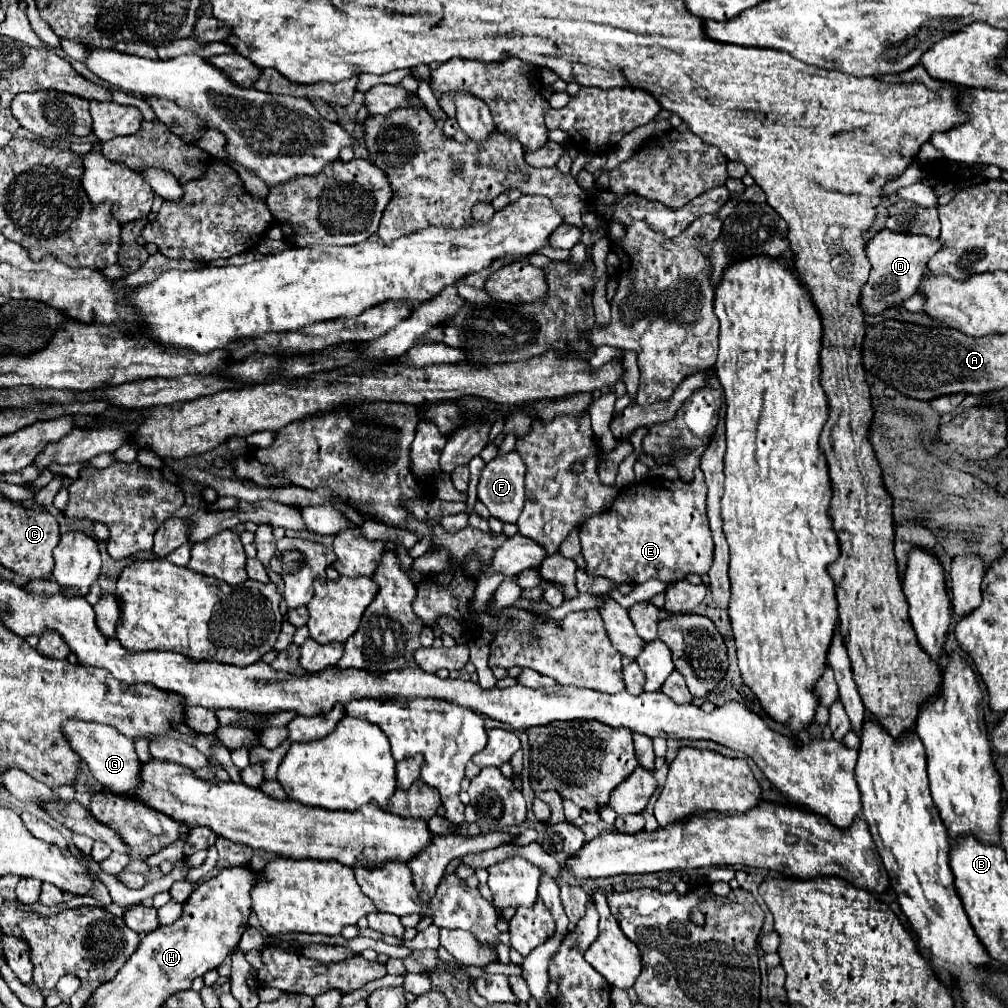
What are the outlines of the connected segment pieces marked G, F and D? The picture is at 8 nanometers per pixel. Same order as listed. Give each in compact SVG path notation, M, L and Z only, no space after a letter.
M68 720L64 726L64 734L70 746L90 766L90 772L94 774L94 778L100 784L104 784L104 788L116 794L132 794L136 790L136 784L140 786L142 762L138 760L134 742L130 738L120 734L118 730L112 730L112 726L96 724L96 722L80 722L80 720Z
M498 454L490 460L478 482L478 498L490 510L490 516L502 522L516 522L524 506L524 474L526 466L520 454Z
M880 230L874 238L866 244L866 256L870 258L872 270L870 280L864 284L860 294L860 308L870 314L882 314L886 308L896 306L904 300L908 300L912 294L916 294L920 280L924 278L924 270L928 260L938 252L940 242L930 240L926 236L904 236L890 230Z

